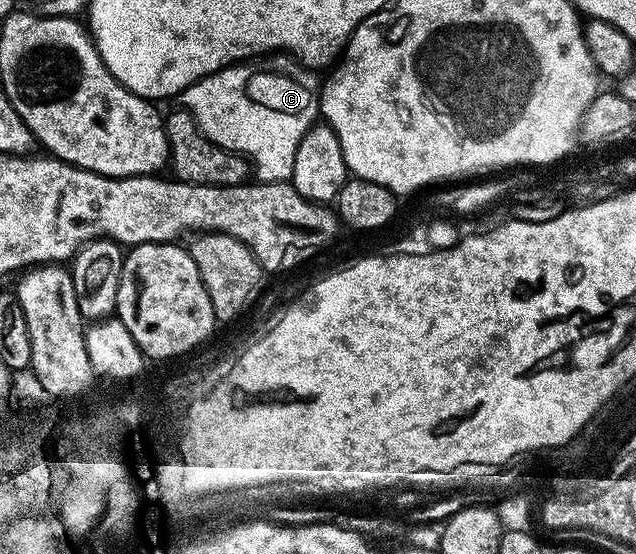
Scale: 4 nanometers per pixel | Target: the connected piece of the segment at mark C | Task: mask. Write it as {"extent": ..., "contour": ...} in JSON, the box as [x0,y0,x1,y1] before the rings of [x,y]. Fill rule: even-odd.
{"extent":[179,54,319,184],"contour":[[[285,54],[261,58],[256,62],[230,64],[215,74],[196,80],[187,86],[179,97],[180,107],[193,115],[201,133],[219,147],[246,157],[251,172],[260,183],[280,184],[292,181],[295,166],[295,150],[303,142],[303,134],[313,127],[319,116],[319,80],[304,64]]]}

